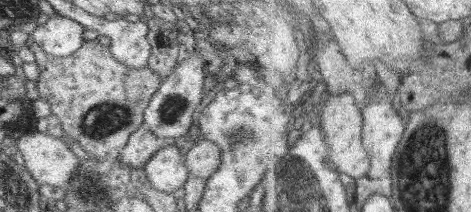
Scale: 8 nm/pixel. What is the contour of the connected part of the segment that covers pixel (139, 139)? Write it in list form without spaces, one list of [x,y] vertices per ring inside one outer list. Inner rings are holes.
[[[142,124],[130,135],[117,157],[131,168],[143,168],[161,147],[166,147],[170,143],[174,143],[174,139],[158,137]]]

